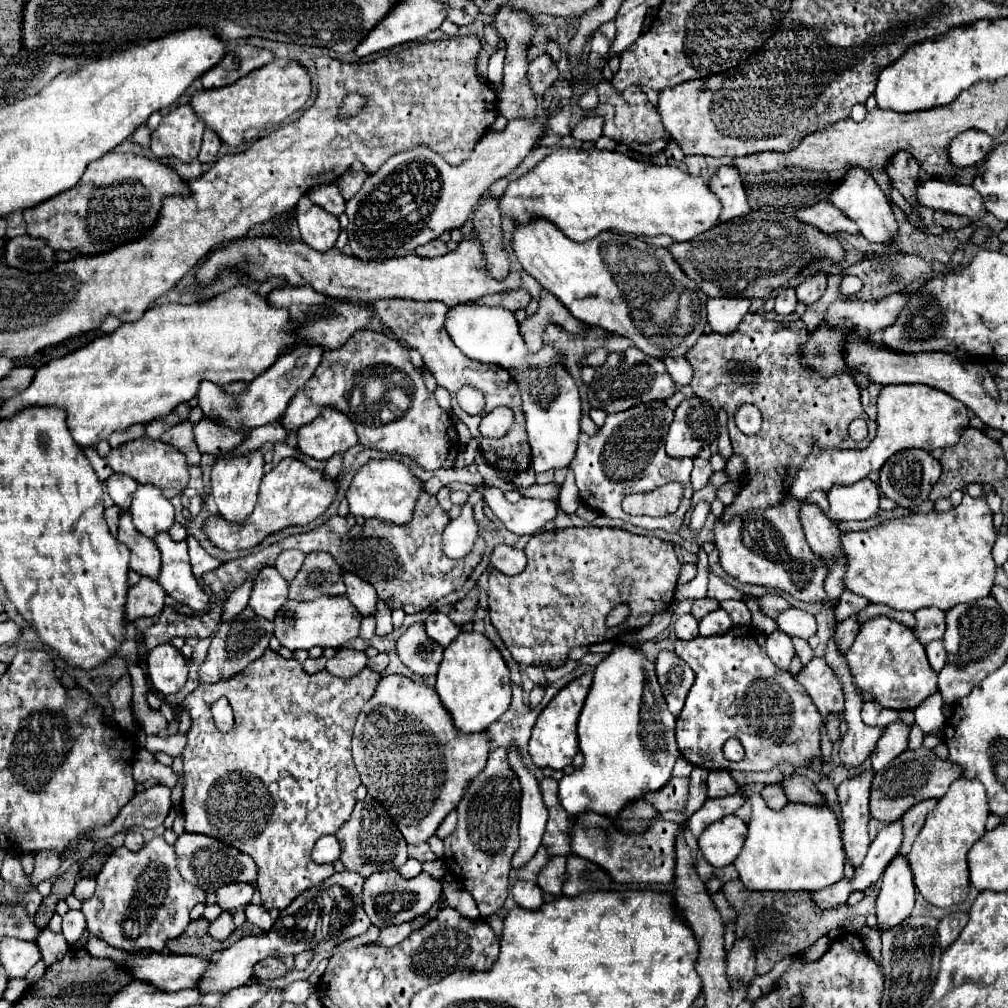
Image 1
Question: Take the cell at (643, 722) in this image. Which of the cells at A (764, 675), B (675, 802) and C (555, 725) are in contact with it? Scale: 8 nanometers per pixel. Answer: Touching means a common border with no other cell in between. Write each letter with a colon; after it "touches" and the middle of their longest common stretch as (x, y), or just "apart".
A: touches (675, 738)
B: touches (659, 790)
C: touches (581, 712)

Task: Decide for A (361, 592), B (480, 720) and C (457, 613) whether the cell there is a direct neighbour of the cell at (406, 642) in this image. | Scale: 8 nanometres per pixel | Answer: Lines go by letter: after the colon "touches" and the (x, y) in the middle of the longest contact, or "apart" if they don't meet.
A: apart
B: touches (440, 661)
C: apart

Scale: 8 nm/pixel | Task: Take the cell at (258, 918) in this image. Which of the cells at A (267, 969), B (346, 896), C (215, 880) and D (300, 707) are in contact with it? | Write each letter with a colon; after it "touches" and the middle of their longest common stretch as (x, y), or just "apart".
A: apart
B: touches (274, 923)
C: apart
D: touches (269, 909)

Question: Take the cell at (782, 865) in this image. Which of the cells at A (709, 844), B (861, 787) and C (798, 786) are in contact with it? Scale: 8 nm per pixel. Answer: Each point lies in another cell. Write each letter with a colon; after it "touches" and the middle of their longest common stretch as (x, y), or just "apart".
A: touches (742, 844)
B: touches (843, 846)
C: touches (808, 804)

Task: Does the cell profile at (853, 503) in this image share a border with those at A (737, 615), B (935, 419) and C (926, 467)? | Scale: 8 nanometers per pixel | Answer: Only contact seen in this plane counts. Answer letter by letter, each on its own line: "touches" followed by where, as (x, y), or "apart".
A: apart
B: touches (845, 484)
C: touches (878, 488)

